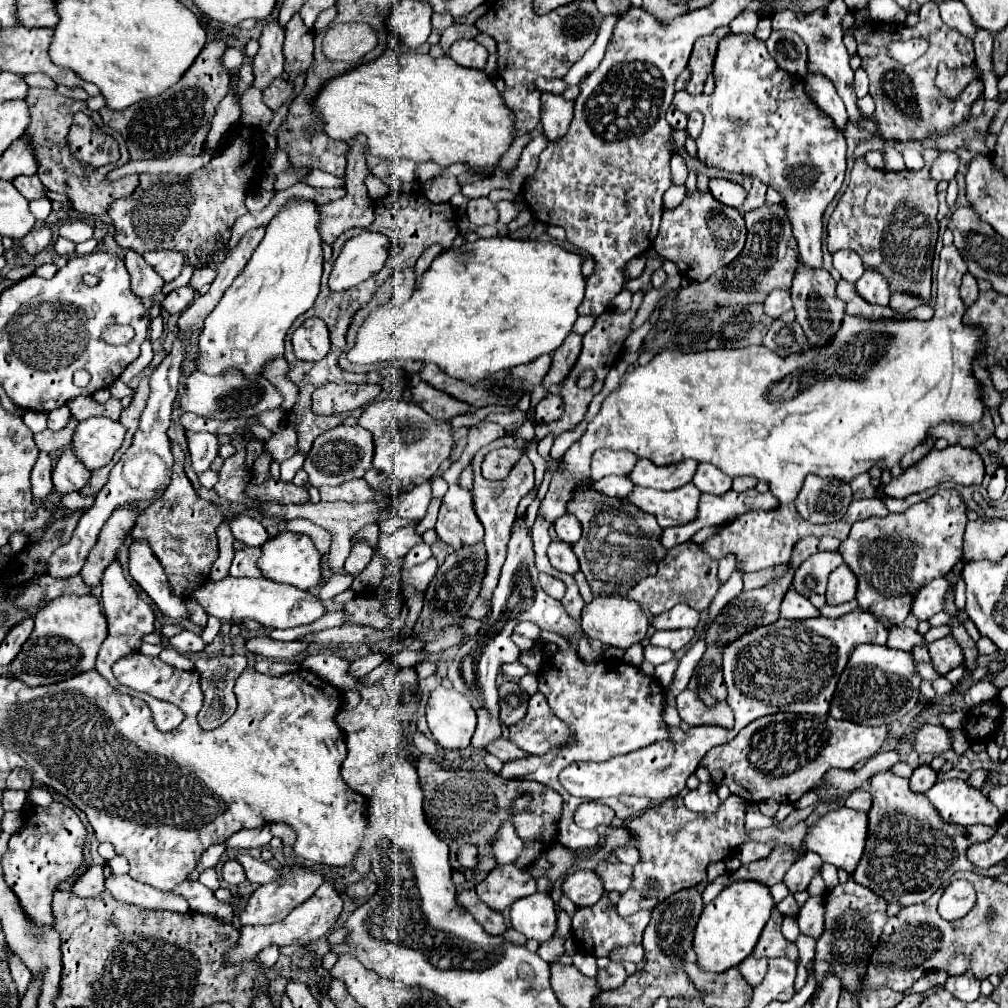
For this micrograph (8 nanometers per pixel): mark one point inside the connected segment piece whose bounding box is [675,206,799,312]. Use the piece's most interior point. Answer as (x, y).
(763, 266)

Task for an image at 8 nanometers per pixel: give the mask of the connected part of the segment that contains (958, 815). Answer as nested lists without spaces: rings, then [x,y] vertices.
[[[943,780],[935,782],[933,788],[925,792],[937,814],[949,824],[987,824],[997,826],[1001,814],[997,808],[965,780]]]

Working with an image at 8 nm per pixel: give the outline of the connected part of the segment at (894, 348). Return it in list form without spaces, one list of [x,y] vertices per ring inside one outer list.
[[[949,244],[941,250],[939,254],[941,262],[941,282],[939,282],[939,294],[937,294],[937,304],[935,304],[935,316],[929,322],[923,320],[897,320],[897,322],[861,322],[861,318],[853,318],[853,316],[845,316],[845,322],[841,324],[841,330],[837,332],[837,338],[823,348],[809,348],[805,354],[793,354],[791,358],[779,358],[777,354],[773,354],[771,350],[767,350],[765,346],[747,346],[747,348],[729,348],[729,350],[703,350],[703,352],[677,352],[677,350],[663,350],[659,352],[649,364],[645,366],[637,366],[635,370],[627,372],[623,376],[623,382],[603,400],[597,416],[593,420],[589,420],[585,434],[579,438],[579,442],[571,444],[569,450],[561,456],[557,470],[553,474],[553,480],[549,484],[547,496],[541,502],[541,512],[545,514],[545,518],[549,518],[549,522],[553,522],[555,518],[559,518],[561,514],[565,514],[565,506],[567,502],[575,496],[575,492],[579,488],[583,488],[585,484],[589,484],[589,458],[595,450],[599,448],[611,448],[611,450],[631,450],[635,456],[639,458],[647,458],[651,460],[655,466],[669,466],[687,458],[693,458],[697,462],[711,462],[717,468],[721,468],[725,474],[729,476],[755,476],[759,480],[767,480],[771,486],[771,492],[777,496],[777,500],[781,504],[785,502],[793,502],[795,496],[799,494],[805,476],[817,474],[817,476],[833,476],[833,478],[841,478],[845,482],[849,482],[853,476],[859,476],[863,472],[867,472],[871,466],[879,464],[881,468],[893,468],[899,458],[913,450],[917,444],[921,444],[927,436],[929,436],[929,428],[945,422],[945,420],[953,420],[953,422],[961,422],[961,424],[973,424],[977,420],[981,420],[985,406],[979,398],[979,382],[973,376],[973,358],[981,352],[981,330],[977,328],[967,328],[961,324],[961,316],[965,312],[965,304],[959,298],[959,284],[961,278],[967,272],[967,264],[961,258],[959,250],[955,248],[955,244]]]

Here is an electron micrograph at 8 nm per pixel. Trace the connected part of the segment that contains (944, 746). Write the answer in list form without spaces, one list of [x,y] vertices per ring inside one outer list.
[[[923,724],[919,730],[915,730],[913,734],[913,750],[917,754],[923,752],[933,752],[933,754],[941,754],[945,750],[951,750],[951,738],[949,732],[943,726],[931,726],[931,724]]]

